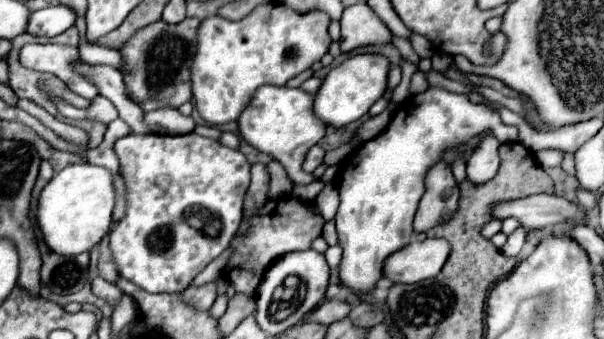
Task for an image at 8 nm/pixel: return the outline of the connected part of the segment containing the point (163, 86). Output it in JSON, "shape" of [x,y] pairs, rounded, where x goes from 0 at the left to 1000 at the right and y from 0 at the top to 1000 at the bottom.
{"shape":[[[308,53],[298,71],[275,71],[262,59],[228,88],[212,130],[205,136],[202,165],[209,195],[202,206],[212,277],[235,313],[238,330],[262,324],[272,313],[298,319],[305,301],[318,295],[318,236],[315,236],[315,183],[328,136],[328,53]]]}

